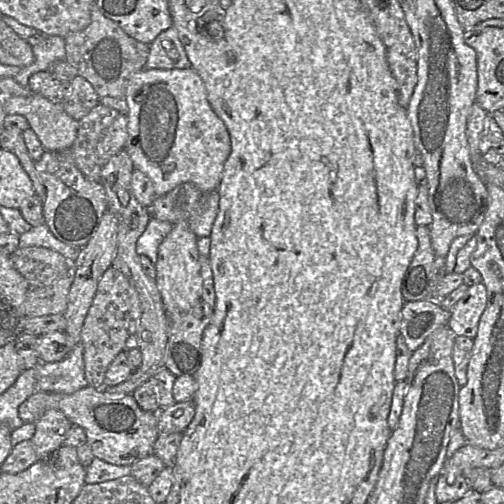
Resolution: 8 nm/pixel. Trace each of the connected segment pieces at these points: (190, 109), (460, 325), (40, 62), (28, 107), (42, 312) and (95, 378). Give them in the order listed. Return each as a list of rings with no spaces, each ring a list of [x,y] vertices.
[[[144,69],[130,76],[126,84],[124,97],[127,106],[127,140],[125,149],[131,158],[135,169],[144,172],[152,181],[156,197],[163,196],[186,182],[195,184],[203,193],[217,191],[221,182],[224,164],[231,152],[231,140],[224,122],[215,114],[208,99],[205,85],[200,76],[192,69]]]
[[[483,283],[469,286],[465,295],[452,308],[447,325],[456,335],[474,339],[486,306],[486,286]]]
[[[49,36],[45,44],[32,46],[32,52],[34,62],[29,66],[21,68],[14,76],[14,79],[23,87],[28,85],[32,74],[48,71],[54,63],[66,60],[65,41],[60,36]]]
[[[31,93],[28,96],[3,97],[7,115],[24,116],[47,151],[71,149],[78,131],[78,121],[64,110],[63,104]]]
[[[38,246],[18,247],[10,255],[10,260],[27,282],[27,293],[23,303],[24,315],[37,317],[63,314],[67,308],[68,295],[75,276],[75,261],[54,250]]]
[[[110,266],[101,277],[81,330],[85,378],[89,386],[105,386],[105,373],[114,358],[126,349],[126,340],[136,334],[141,316],[138,293],[130,280]]]

